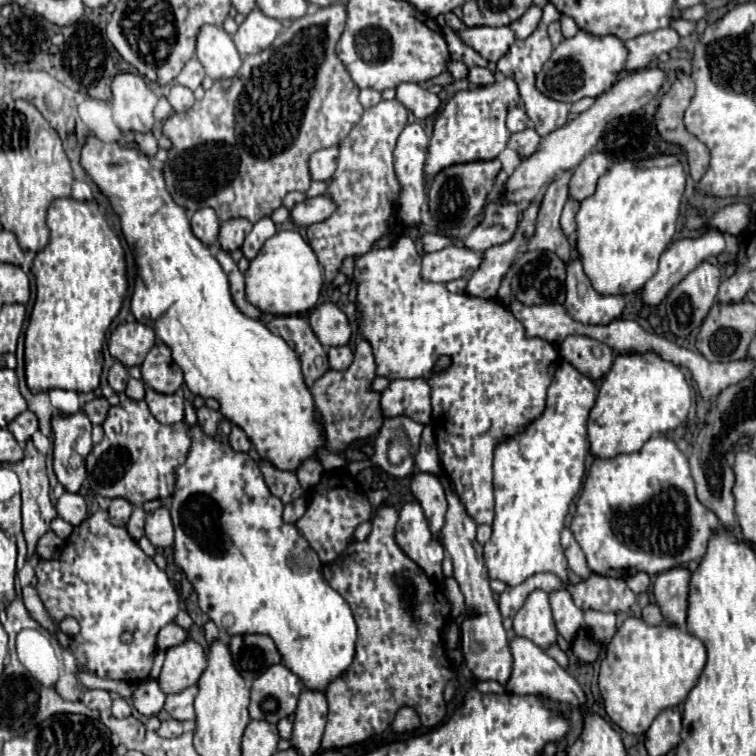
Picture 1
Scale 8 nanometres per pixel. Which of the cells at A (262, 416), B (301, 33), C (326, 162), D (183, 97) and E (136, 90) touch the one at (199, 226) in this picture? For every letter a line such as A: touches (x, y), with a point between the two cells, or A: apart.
A: touches (197, 236)
B: touches (212, 209)
C: apart
D: apart
E: apart

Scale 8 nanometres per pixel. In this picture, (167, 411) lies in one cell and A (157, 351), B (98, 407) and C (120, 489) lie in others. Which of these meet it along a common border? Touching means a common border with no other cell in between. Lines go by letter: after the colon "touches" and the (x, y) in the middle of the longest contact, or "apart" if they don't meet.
A: touches (162, 392)
B: apart
C: touches (155, 418)

